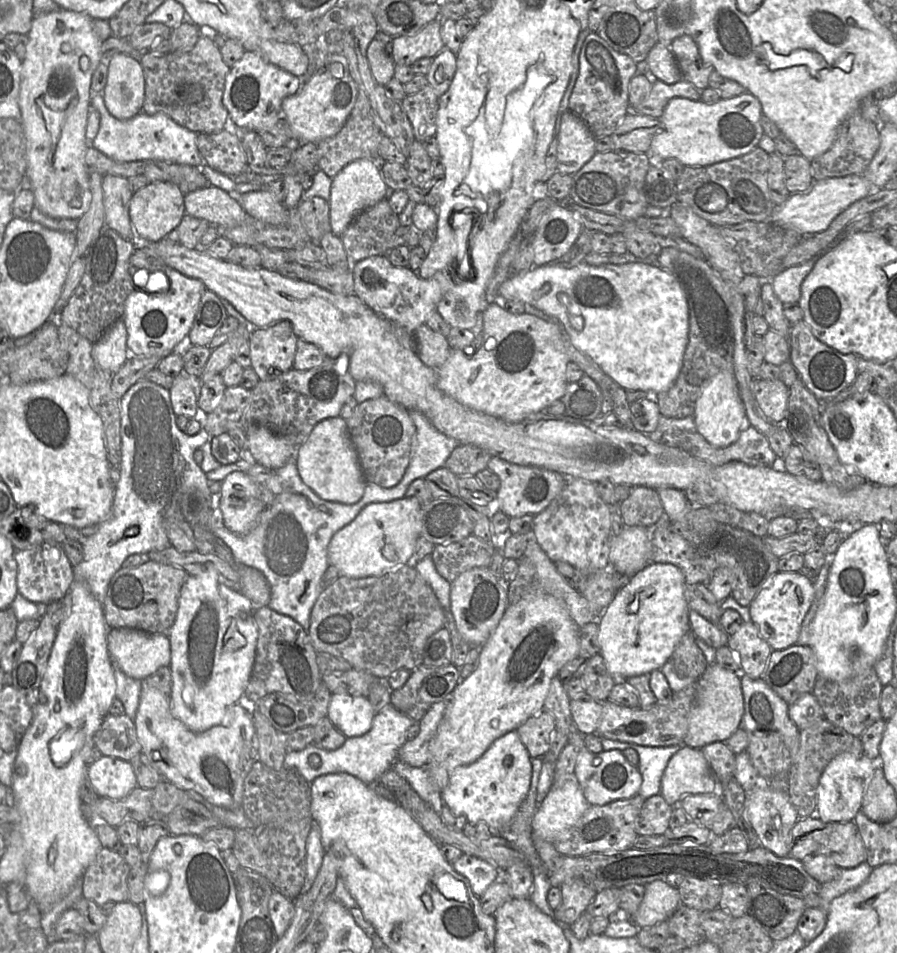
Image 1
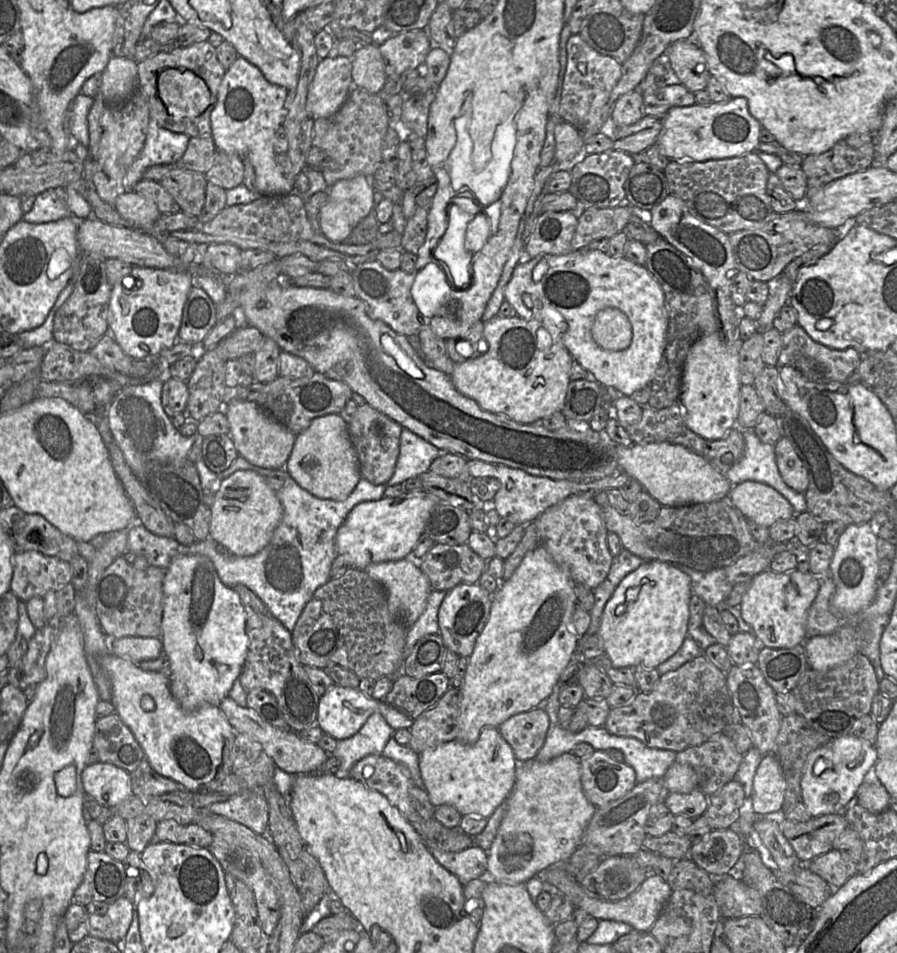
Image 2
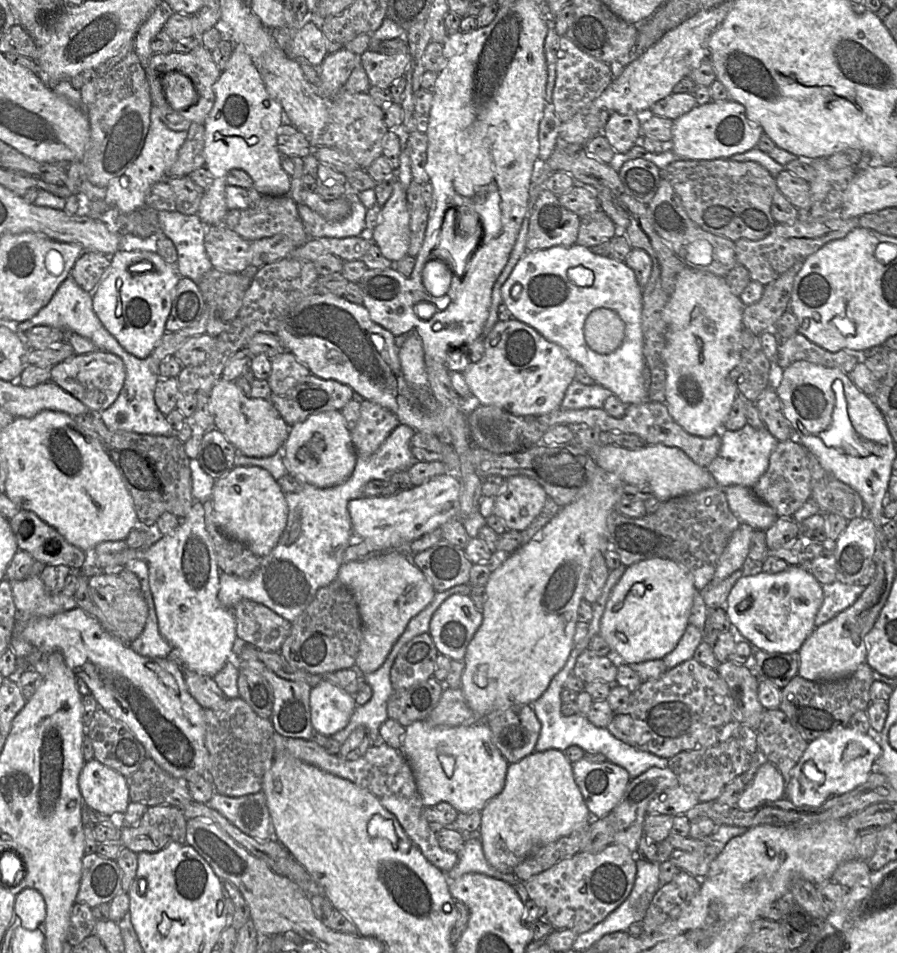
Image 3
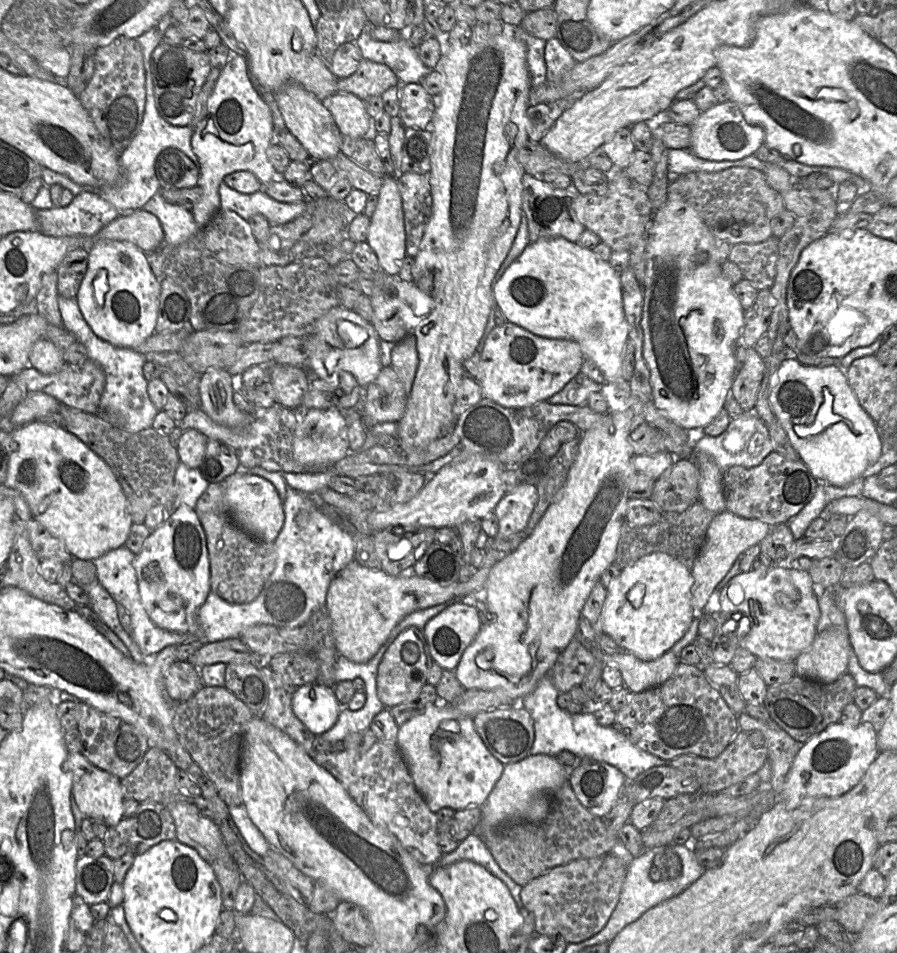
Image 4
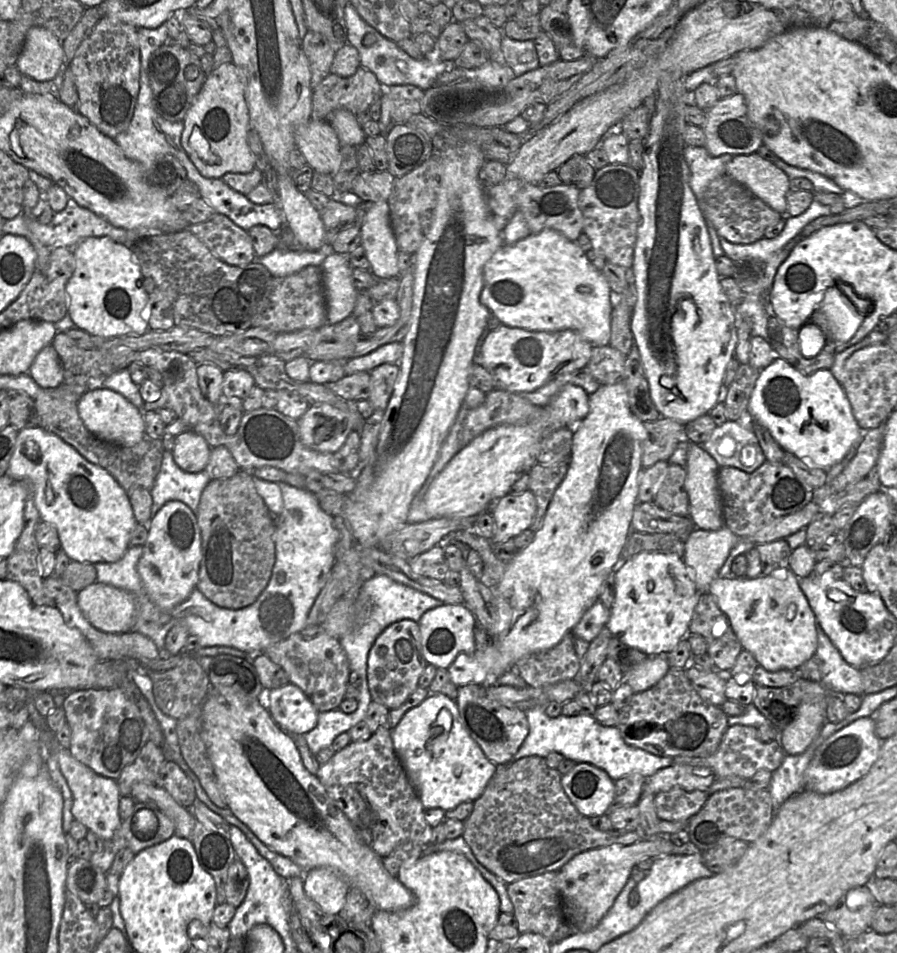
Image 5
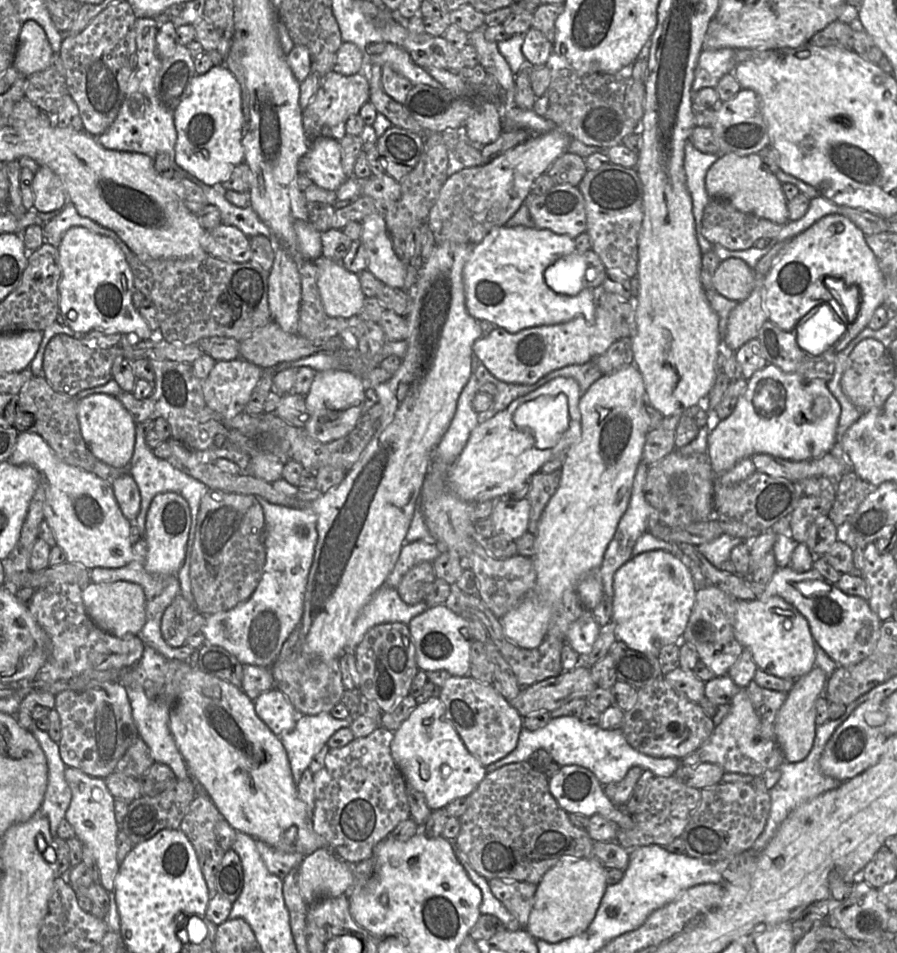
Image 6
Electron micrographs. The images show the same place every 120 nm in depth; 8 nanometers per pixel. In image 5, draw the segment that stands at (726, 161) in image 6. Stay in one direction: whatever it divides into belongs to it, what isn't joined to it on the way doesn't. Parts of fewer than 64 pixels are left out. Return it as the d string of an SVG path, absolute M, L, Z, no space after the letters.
M757 152L733 156L726 165L725 175L746 187L775 211L786 215L790 178Z

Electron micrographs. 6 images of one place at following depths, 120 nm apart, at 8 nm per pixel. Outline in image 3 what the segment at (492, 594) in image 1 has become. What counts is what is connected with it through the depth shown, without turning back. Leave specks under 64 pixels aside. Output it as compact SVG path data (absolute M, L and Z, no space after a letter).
M469 594L449 596L430 621L430 634L438 652L451 660L464 660L469 642L483 620Z

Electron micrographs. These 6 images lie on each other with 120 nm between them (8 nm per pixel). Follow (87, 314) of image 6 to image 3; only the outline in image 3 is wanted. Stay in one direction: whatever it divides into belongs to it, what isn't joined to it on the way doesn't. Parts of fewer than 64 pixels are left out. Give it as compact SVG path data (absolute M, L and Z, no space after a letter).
M120 249L110 258L107 274L92 293L93 310L125 351L146 358L166 332L173 291L181 275L176 264L165 262L156 251Z

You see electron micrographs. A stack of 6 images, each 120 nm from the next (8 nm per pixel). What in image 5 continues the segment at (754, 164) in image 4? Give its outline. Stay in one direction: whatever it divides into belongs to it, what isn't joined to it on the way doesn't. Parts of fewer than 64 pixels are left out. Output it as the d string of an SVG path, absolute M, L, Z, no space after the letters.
M686 146L684 156L690 170L690 186L701 209L701 200L709 184L725 175L726 165L733 155L724 154L715 157L705 147Z

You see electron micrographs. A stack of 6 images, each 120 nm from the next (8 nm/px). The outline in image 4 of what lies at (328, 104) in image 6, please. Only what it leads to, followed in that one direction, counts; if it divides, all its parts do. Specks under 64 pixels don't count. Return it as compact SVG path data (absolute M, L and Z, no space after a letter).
M361 59L356 72L347 78L337 79L337 92L348 92L365 101L370 96L382 96L399 81L393 70L385 64Z

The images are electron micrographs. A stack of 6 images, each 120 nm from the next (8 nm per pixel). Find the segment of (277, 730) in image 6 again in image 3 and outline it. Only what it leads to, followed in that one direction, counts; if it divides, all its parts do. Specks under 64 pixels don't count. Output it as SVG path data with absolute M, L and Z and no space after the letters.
M326 678L310 691L311 723L314 731L327 737L343 729L356 709L354 695Z

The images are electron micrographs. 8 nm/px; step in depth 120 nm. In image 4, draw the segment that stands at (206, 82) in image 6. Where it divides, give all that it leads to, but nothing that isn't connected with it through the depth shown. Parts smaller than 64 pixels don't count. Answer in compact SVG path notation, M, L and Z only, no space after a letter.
M234 52L220 72L208 99L207 112L195 126L191 146L200 164L198 187L201 196L192 209L194 220L203 229L221 208L219 186L226 175L236 171L252 172L261 184L278 179L268 160L267 149L275 139L272 111L255 88L246 57Z

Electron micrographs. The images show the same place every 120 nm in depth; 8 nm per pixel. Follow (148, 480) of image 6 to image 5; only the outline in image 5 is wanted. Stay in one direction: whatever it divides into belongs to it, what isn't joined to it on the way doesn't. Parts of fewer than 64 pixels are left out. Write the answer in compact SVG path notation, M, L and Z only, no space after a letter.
M164 451L161 468L150 490L153 504L151 519L168 501L181 501L197 516L200 498L210 482L205 471L189 473L174 461L170 451Z

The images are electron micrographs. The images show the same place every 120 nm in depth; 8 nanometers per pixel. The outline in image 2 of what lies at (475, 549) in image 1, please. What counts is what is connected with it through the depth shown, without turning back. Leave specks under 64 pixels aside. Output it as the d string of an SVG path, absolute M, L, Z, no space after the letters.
M435 543L422 558L416 560L428 577L431 588L446 591L461 583L477 583L487 564L487 560L475 553L467 543L456 545Z

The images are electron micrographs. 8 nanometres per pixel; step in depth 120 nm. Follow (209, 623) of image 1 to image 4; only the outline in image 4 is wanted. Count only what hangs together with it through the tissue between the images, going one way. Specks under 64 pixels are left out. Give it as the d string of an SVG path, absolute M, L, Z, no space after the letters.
M181 504L144 542L143 548L133 560L139 593L150 619L160 628L198 636L200 634L197 613L211 592L210 561L206 535L195 509Z

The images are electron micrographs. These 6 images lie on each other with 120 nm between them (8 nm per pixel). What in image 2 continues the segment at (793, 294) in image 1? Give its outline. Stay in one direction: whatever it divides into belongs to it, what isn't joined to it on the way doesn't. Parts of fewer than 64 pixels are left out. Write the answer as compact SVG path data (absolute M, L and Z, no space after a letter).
M783 273L767 282L769 297L760 317L757 319L757 327L762 335L773 328L773 321L779 311L789 303L794 283Z

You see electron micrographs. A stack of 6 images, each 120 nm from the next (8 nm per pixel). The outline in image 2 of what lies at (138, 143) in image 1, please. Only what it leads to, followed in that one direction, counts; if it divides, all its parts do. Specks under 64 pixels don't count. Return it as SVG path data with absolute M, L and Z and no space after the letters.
M150 118L144 146L124 178L126 192L134 190L148 167L172 164L180 160L187 149L189 139L190 136L170 131Z

